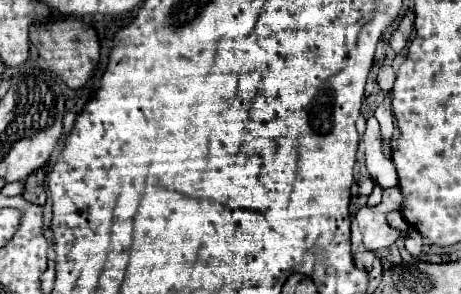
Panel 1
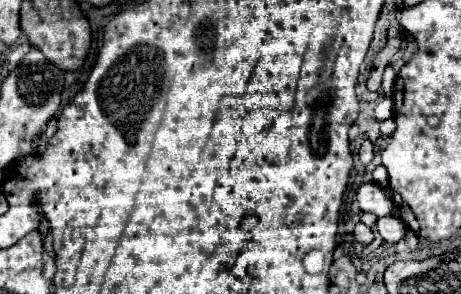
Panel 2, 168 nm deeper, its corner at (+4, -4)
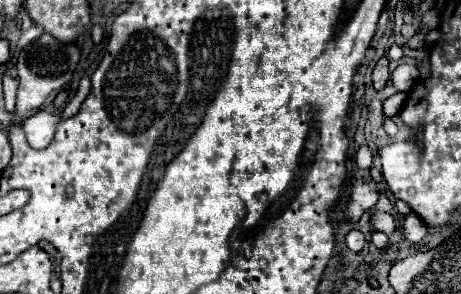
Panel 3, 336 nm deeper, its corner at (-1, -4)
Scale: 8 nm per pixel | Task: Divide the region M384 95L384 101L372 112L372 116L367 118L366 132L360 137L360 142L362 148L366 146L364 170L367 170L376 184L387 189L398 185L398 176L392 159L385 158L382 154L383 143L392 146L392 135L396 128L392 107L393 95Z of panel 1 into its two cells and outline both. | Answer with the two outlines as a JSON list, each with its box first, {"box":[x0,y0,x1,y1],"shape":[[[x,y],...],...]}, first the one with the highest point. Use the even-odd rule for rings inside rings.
[{"box":[372,93,396,146],"shape":[[[391,93],[384,94],[384,101],[377,106],[372,112],[372,116],[376,117],[379,122],[381,131],[381,140],[383,143],[392,146],[392,135],[396,128],[395,117],[392,107],[393,95]]]},{"box":[360,117,398,188],"shape":[[[376,117],[367,118],[365,130],[364,135],[360,137],[362,148],[366,146],[366,166],[363,166],[364,170],[367,170],[371,179],[382,188],[395,187],[398,185],[396,167],[394,167],[392,159],[385,158],[382,154],[383,141]]]}]

